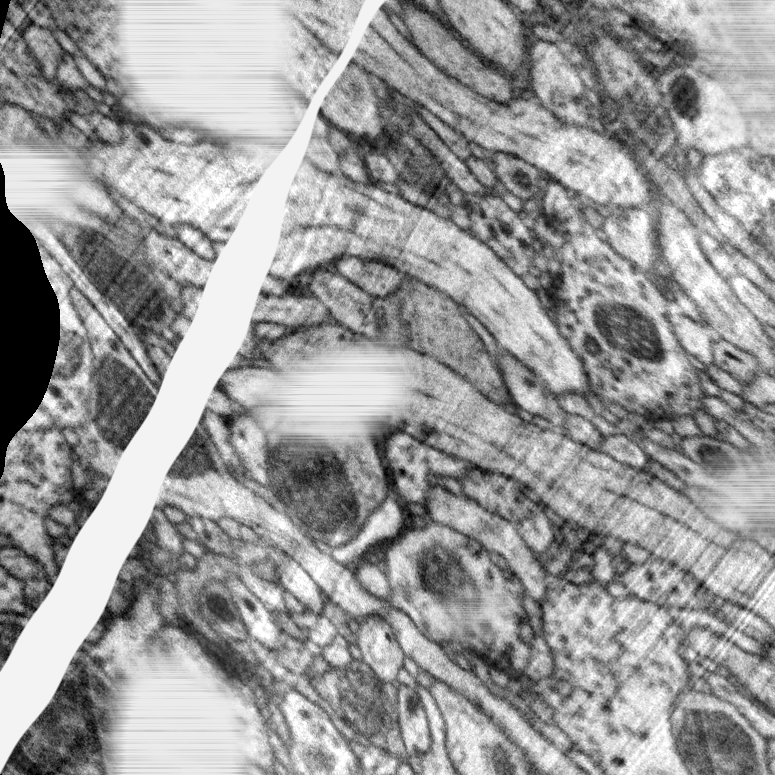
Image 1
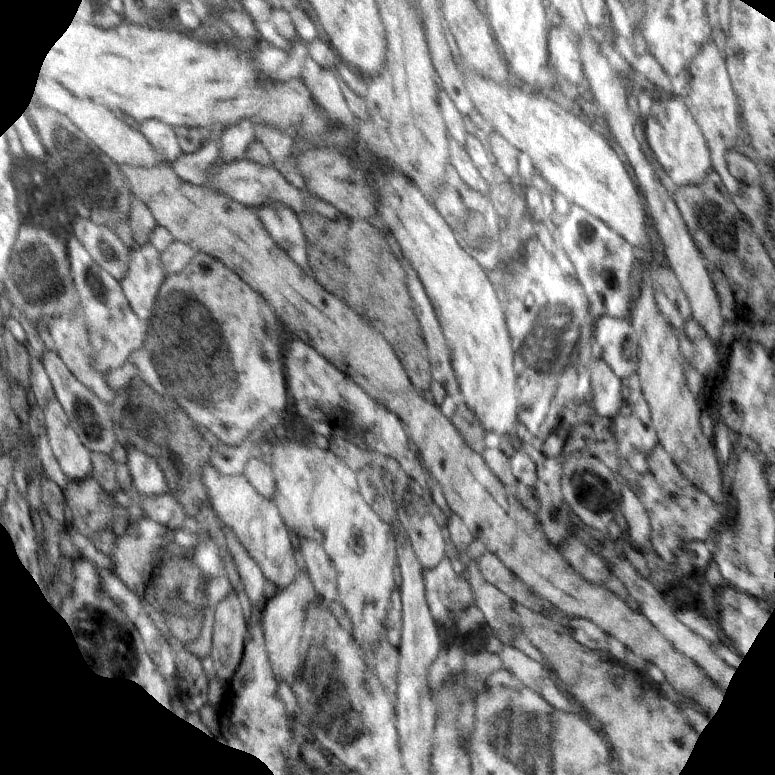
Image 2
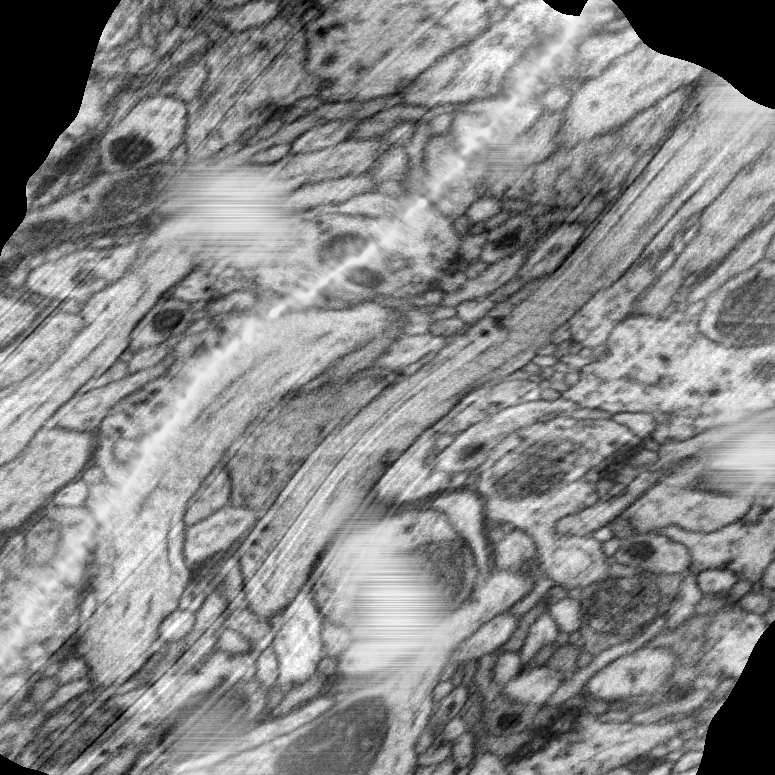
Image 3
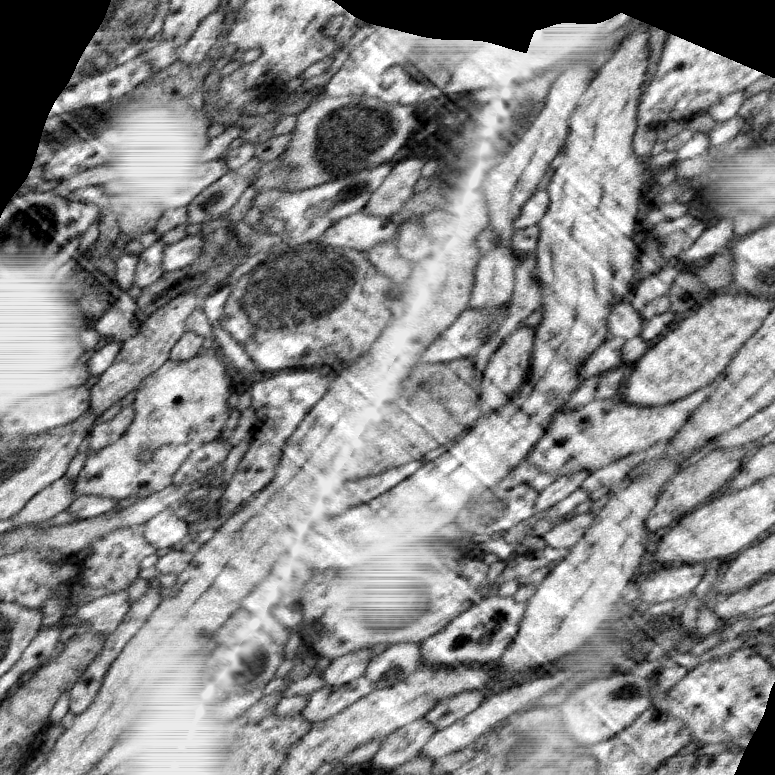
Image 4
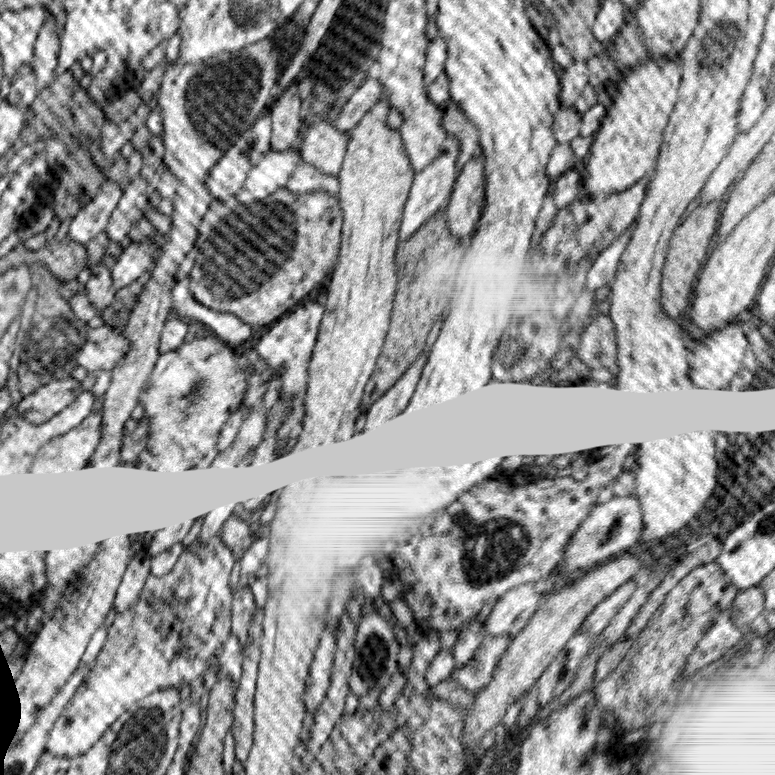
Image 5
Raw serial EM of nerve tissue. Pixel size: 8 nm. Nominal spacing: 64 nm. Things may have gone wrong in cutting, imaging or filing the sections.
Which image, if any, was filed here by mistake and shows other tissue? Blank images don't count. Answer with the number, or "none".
none

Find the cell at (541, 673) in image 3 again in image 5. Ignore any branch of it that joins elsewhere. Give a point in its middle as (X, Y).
(92, 220)

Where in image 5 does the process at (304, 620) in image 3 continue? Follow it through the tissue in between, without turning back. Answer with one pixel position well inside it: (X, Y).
(326, 149)

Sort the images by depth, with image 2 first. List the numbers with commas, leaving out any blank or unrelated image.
2, 4, 5, 1, 3

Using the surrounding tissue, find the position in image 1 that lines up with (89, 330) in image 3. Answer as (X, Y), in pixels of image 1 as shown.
(497, 110)

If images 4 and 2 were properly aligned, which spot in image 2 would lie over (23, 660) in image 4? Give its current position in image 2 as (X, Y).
(545, 692)

